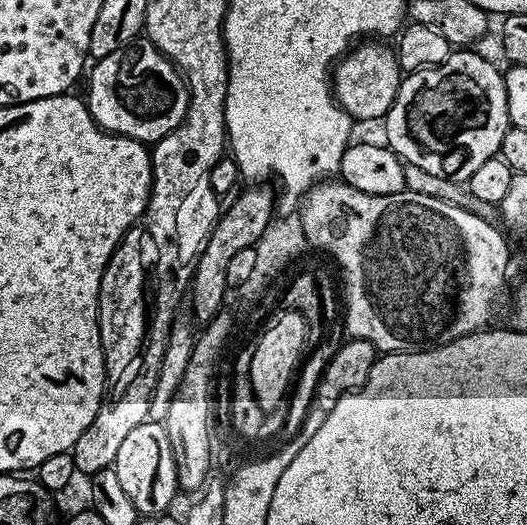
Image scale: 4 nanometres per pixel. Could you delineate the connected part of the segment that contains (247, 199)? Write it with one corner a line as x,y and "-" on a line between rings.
251,184
248,190
243,190
231,202
231,207
222,211
221,217
215,224
207,243
203,245
197,261
194,263
195,278
193,274
193,288
195,292
195,314
200,318
200,323
210,321
224,305
223,297
229,293
227,284
227,269
233,252
241,252
241,248
254,246
262,233
272,222
277,210
277,194
270,190
267,184

